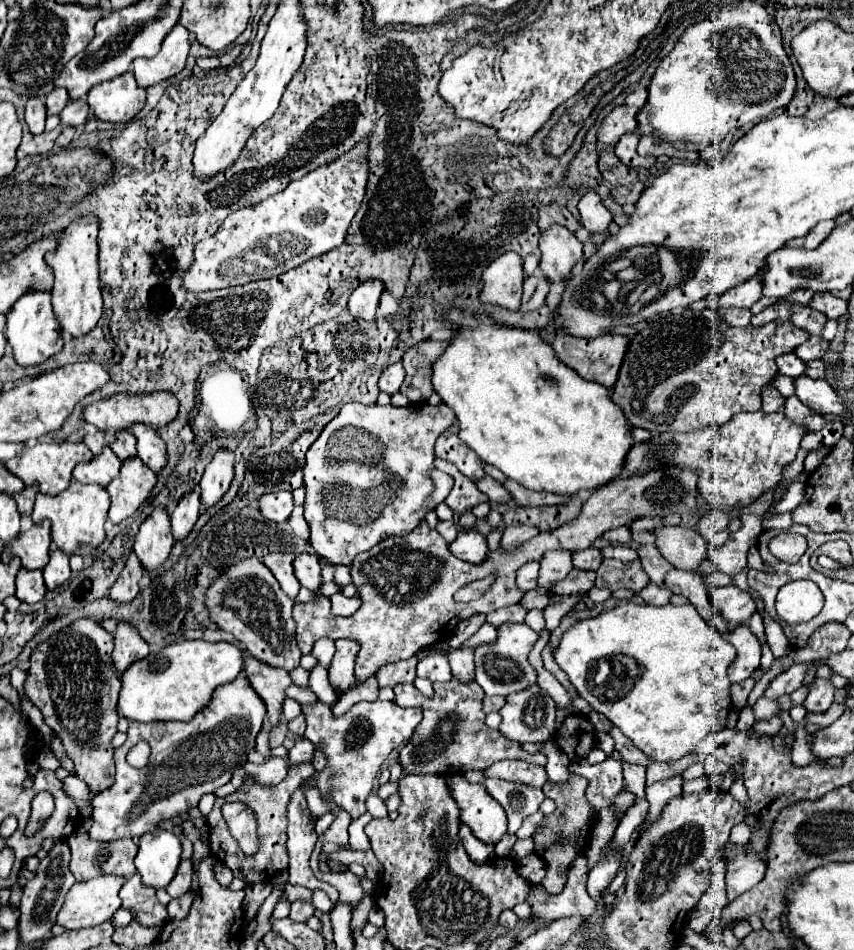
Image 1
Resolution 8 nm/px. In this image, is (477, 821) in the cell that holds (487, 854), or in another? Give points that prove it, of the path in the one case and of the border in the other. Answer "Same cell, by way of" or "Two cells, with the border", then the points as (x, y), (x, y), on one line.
Two cells, with the border (461, 824), (468, 825), (468, 827), (472, 830), (473, 836), (476, 837), (477, 840), (482, 841), (482, 843), (485, 843), (486, 845), (494, 846)

